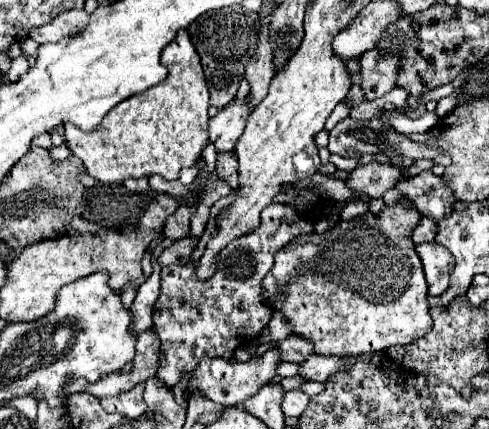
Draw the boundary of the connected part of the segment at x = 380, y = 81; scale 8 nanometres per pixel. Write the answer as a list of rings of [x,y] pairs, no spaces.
[[[372,48],[360,56],[360,68],[366,100],[380,98],[396,88],[396,68],[400,68],[400,60],[396,60],[396,56],[388,56],[388,52],[380,52],[380,48]]]

